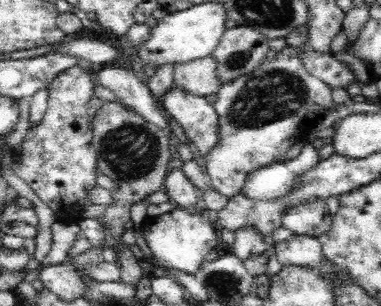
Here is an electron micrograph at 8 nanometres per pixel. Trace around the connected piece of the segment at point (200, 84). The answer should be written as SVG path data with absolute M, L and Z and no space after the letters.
M212 55L204 59L175 65L174 82L178 89L197 97L216 93L223 83L216 75L216 62Z

